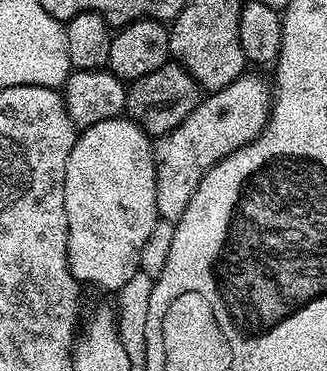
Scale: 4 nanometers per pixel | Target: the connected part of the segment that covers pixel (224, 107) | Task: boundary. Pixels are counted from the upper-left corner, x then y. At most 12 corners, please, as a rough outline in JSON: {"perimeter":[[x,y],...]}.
{"perimeter":[[245,73],[154,140],[157,209],[176,223],[205,173],[267,126]]}

